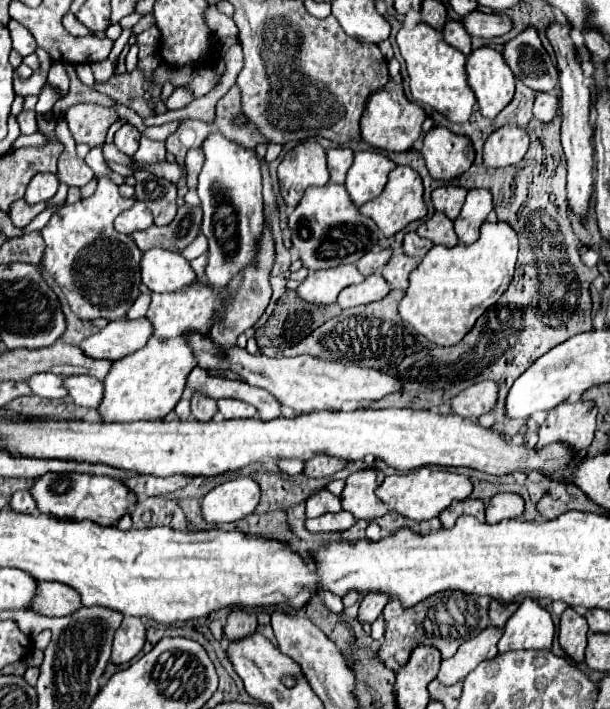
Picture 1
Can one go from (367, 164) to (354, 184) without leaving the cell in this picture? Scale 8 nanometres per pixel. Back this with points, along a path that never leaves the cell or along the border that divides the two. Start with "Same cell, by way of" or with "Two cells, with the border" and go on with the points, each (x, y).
Same cell, by way of (353, 178)

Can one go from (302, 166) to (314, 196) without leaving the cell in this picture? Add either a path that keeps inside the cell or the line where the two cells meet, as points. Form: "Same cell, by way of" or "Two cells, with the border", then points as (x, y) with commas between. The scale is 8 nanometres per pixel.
Two cells, with the border (289, 211), (294, 210), (294, 208), (299, 204), (299, 201), (301, 201), (301, 199), (303, 198), (305, 191), (310, 186), (323, 186), (330, 182)

